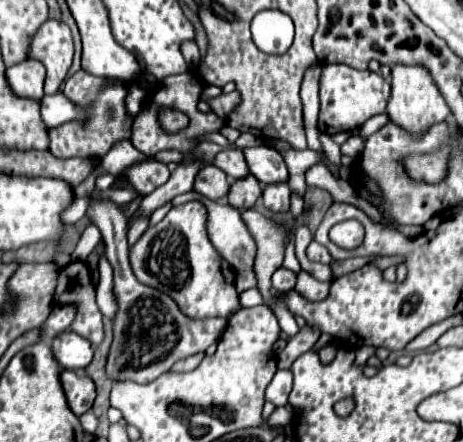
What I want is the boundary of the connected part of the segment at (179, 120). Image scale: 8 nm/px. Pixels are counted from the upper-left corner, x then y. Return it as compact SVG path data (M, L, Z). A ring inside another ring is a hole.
M162 110L162 116L160 116L160 122L162 126L168 130L168 132L178 132L182 128L188 126L188 118L186 114L180 114L178 110Z

